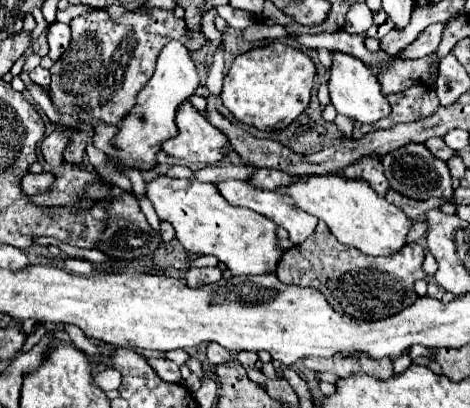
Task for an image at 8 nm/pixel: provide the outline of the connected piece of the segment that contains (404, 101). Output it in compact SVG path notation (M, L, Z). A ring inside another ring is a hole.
M416 85L416 87L408 87L402 93L396 95L388 95L388 103L392 107L390 115L386 119L380 119L378 123L358 123L354 121L354 131L352 131L352 139L360 139L366 133L378 131L378 129L390 129L396 123L410 123L422 117L432 115L438 109L438 97L432 89L424 87L424 85Z

